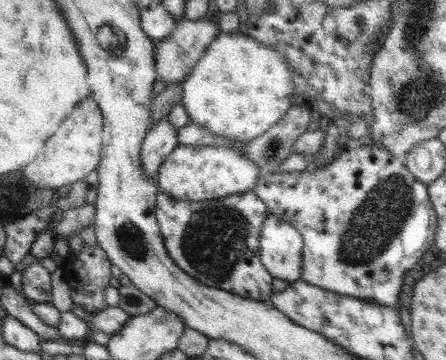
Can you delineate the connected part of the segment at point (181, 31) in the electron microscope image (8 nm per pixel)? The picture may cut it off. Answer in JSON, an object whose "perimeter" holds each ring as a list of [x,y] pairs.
{"perimeter":[[[205,16],[197,21],[188,18],[177,21],[173,35],[156,44],[155,60],[158,78],[163,80],[166,85],[183,84],[186,77],[192,74],[194,66],[202,59],[210,44],[216,40],[220,33],[218,22]]]}

